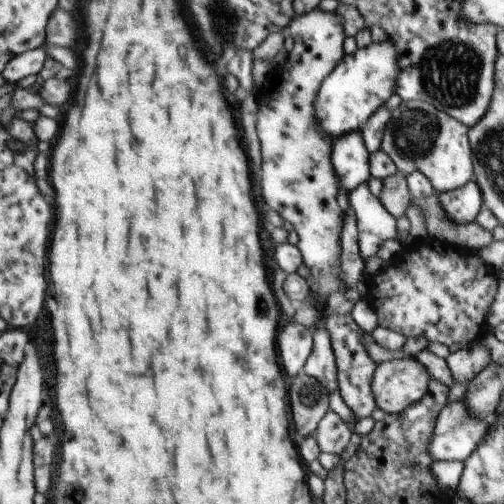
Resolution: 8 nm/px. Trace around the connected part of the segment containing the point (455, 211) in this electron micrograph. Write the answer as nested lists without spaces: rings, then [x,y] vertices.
[[[473,180],[447,192],[435,192],[435,196],[445,216],[456,225],[475,222],[475,216],[481,210],[480,188]]]

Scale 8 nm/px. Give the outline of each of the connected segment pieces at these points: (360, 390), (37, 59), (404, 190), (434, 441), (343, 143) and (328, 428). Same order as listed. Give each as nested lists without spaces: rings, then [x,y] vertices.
[[[349,313],[328,315],[325,318],[325,325],[330,332],[332,347],[336,356],[340,396],[357,420],[367,418],[367,416],[371,416],[371,412],[375,410],[376,406],[370,389],[370,382],[376,364],[366,353],[362,341],[363,332],[355,324]]]
[[[46,40],[46,44],[41,48],[24,52],[9,62],[7,68],[2,72],[6,82],[17,84],[17,82],[21,82],[23,78],[27,78],[31,74],[34,76],[35,74],[40,74],[49,58],[48,52],[46,51],[48,44],[49,42]]]
[[[396,170],[382,180],[379,198],[385,210],[388,210],[394,219],[401,218],[405,214],[406,208],[411,206],[411,194],[402,172]]]
[[[462,400],[445,405],[440,410],[439,416],[436,418],[435,428],[432,430],[432,436],[429,437],[428,453],[432,455],[434,461],[456,460],[461,463],[475,450],[477,443],[488,427],[487,424],[488,420],[473,418]]]
[[[360,129],[341,135],[335,140],[333,150],[332,163],[340,178],[341,191],[349,196],[349,192],[361,182],[367,181],[370,176],[369,154]]]
[[[330,410],[316,431],[322,452],[335,455],[345,452],[345,446],[347,446],[349,436],[352,434],[349,427],[337,412]]]

